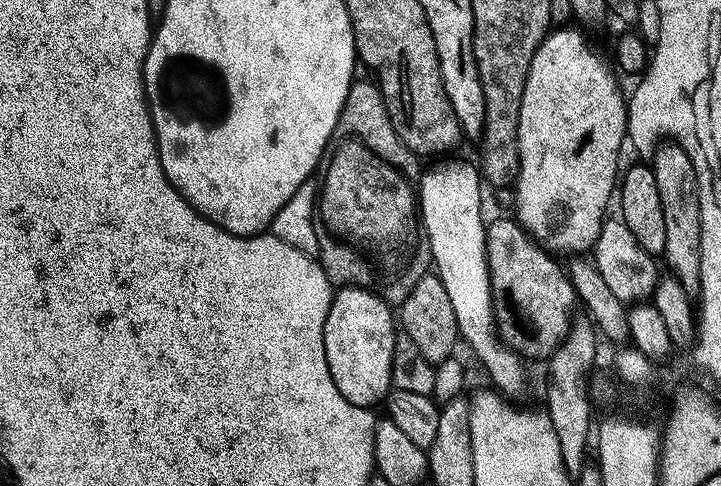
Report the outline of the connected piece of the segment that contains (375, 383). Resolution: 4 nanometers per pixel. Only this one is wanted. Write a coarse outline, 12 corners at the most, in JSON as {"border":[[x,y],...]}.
{"border":[[335,293],[324,349],[334,386],[371,409],[392,388],[393,305]]}

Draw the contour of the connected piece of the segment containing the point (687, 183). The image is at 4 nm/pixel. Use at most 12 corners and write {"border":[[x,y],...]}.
{"border":[[664,142],[650,159],[667,271],[700,286],[700,187],[690,154]]}

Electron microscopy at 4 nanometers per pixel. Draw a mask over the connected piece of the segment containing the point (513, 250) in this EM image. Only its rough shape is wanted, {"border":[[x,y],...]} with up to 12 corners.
{"border":[[512,218],[484,245],[500,339],[547,361],[578,308],[559,259]]}

